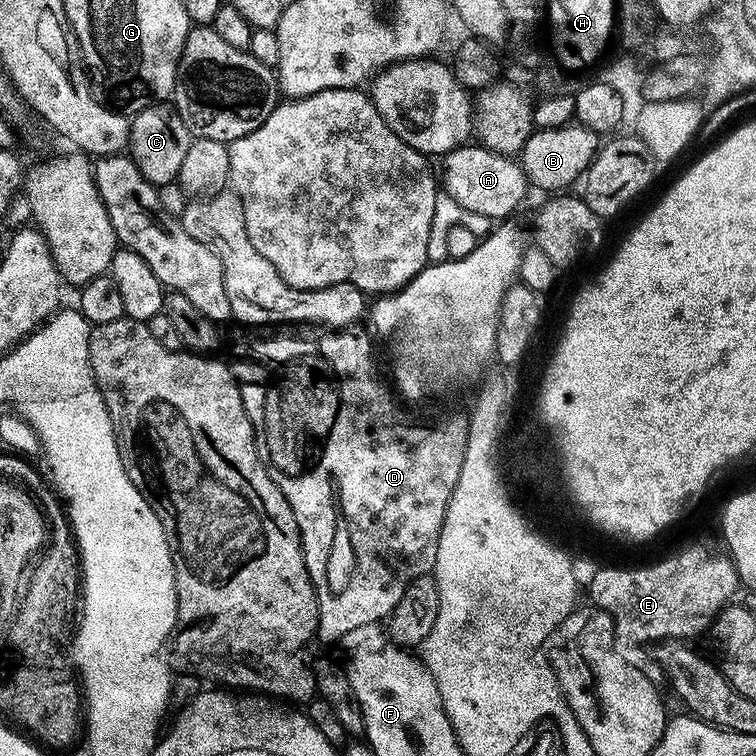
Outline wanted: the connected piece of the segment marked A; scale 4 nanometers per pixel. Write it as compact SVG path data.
M469 142L463 146L457 146L454 150L450 150L442 158L444 164L444 180L442 176L442 188L450 198L468 211L474 214L488 215L492 221L500 222L515 210L519 204L525 203L525 193L529 191L530 185L524 178L524 172L520 169L519 163L511 156L503 156L500 153L491 152L476 142Z

